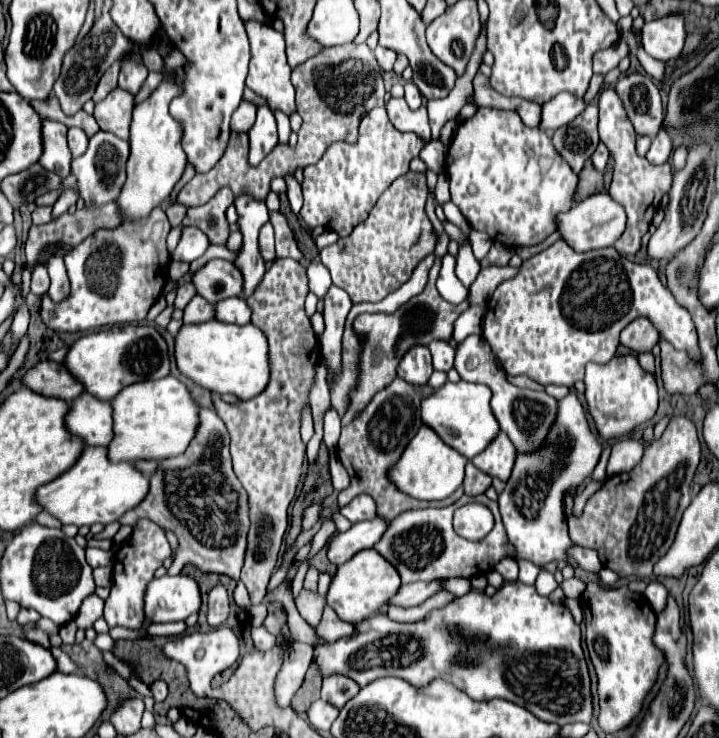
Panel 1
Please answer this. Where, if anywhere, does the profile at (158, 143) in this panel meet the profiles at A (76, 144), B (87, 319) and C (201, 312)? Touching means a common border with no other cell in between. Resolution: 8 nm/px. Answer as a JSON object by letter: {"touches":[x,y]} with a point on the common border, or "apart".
{"A":"apart","B":{"touches":[136,220]},"C":"apart"}

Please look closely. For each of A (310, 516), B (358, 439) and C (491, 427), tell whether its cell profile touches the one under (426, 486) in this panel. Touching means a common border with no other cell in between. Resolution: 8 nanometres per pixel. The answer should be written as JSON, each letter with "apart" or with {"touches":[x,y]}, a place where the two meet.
{"A":"apart","B":{"touches":[396,464]},"C":{"touches":[447,443]}}

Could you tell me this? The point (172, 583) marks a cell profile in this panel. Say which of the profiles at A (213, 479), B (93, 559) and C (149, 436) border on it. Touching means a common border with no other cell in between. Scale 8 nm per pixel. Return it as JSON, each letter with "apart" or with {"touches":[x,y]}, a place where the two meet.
{"A":{"touches":[173,575]},"B":"apart","C":"apart"}

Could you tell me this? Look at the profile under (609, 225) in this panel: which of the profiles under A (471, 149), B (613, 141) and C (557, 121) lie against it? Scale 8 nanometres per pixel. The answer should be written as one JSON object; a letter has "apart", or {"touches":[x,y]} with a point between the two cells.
{"A":{"touches":[561,213]},"B":{"touches":[625,212]},"C":"apart"}

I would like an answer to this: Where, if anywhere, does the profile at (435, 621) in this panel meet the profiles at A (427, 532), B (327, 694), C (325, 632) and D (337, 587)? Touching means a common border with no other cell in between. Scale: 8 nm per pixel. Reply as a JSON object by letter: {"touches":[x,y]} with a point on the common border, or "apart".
{"A":{"touches":[525,583]},"B":{"touches":[344,675]},"C":{"touches":[340,638]},"D":{"touches":[367,617]}}

